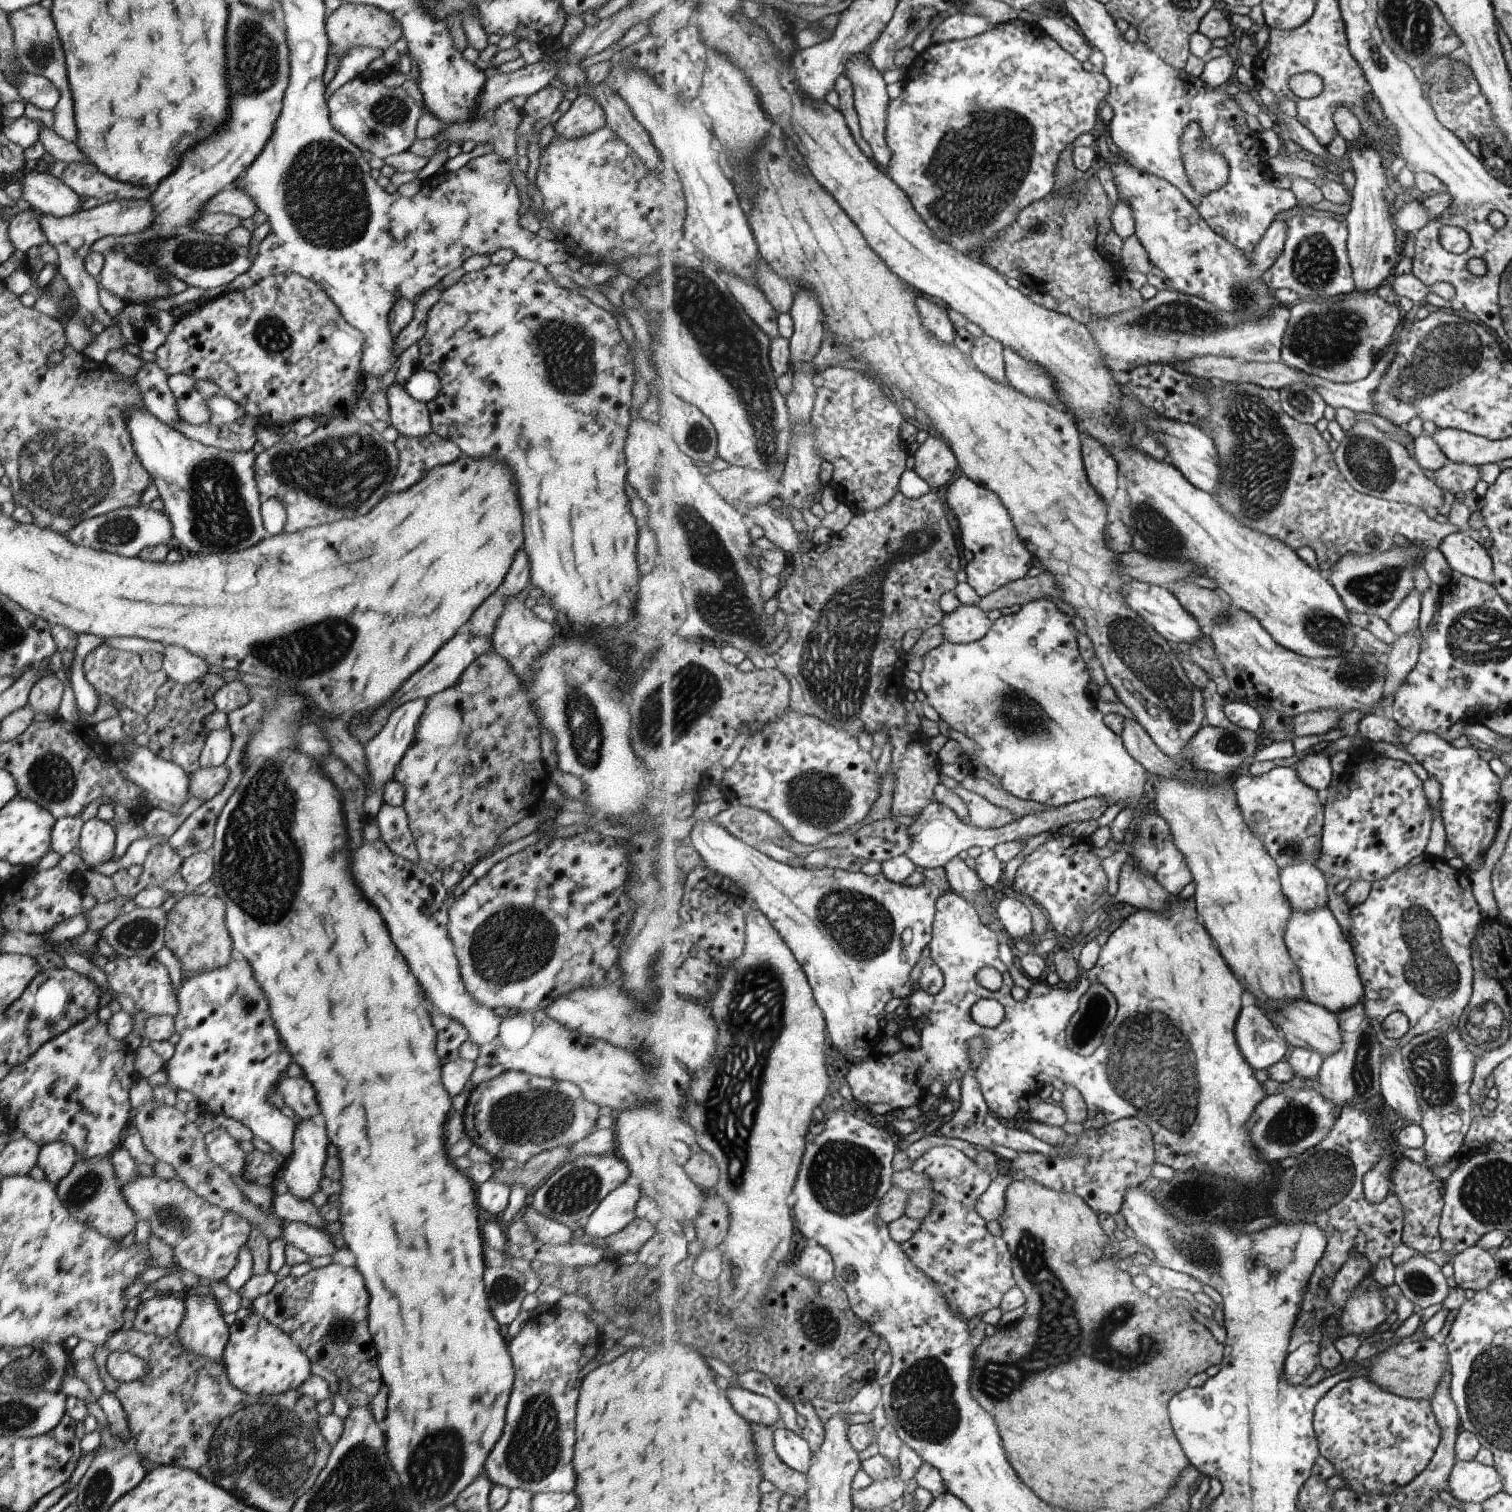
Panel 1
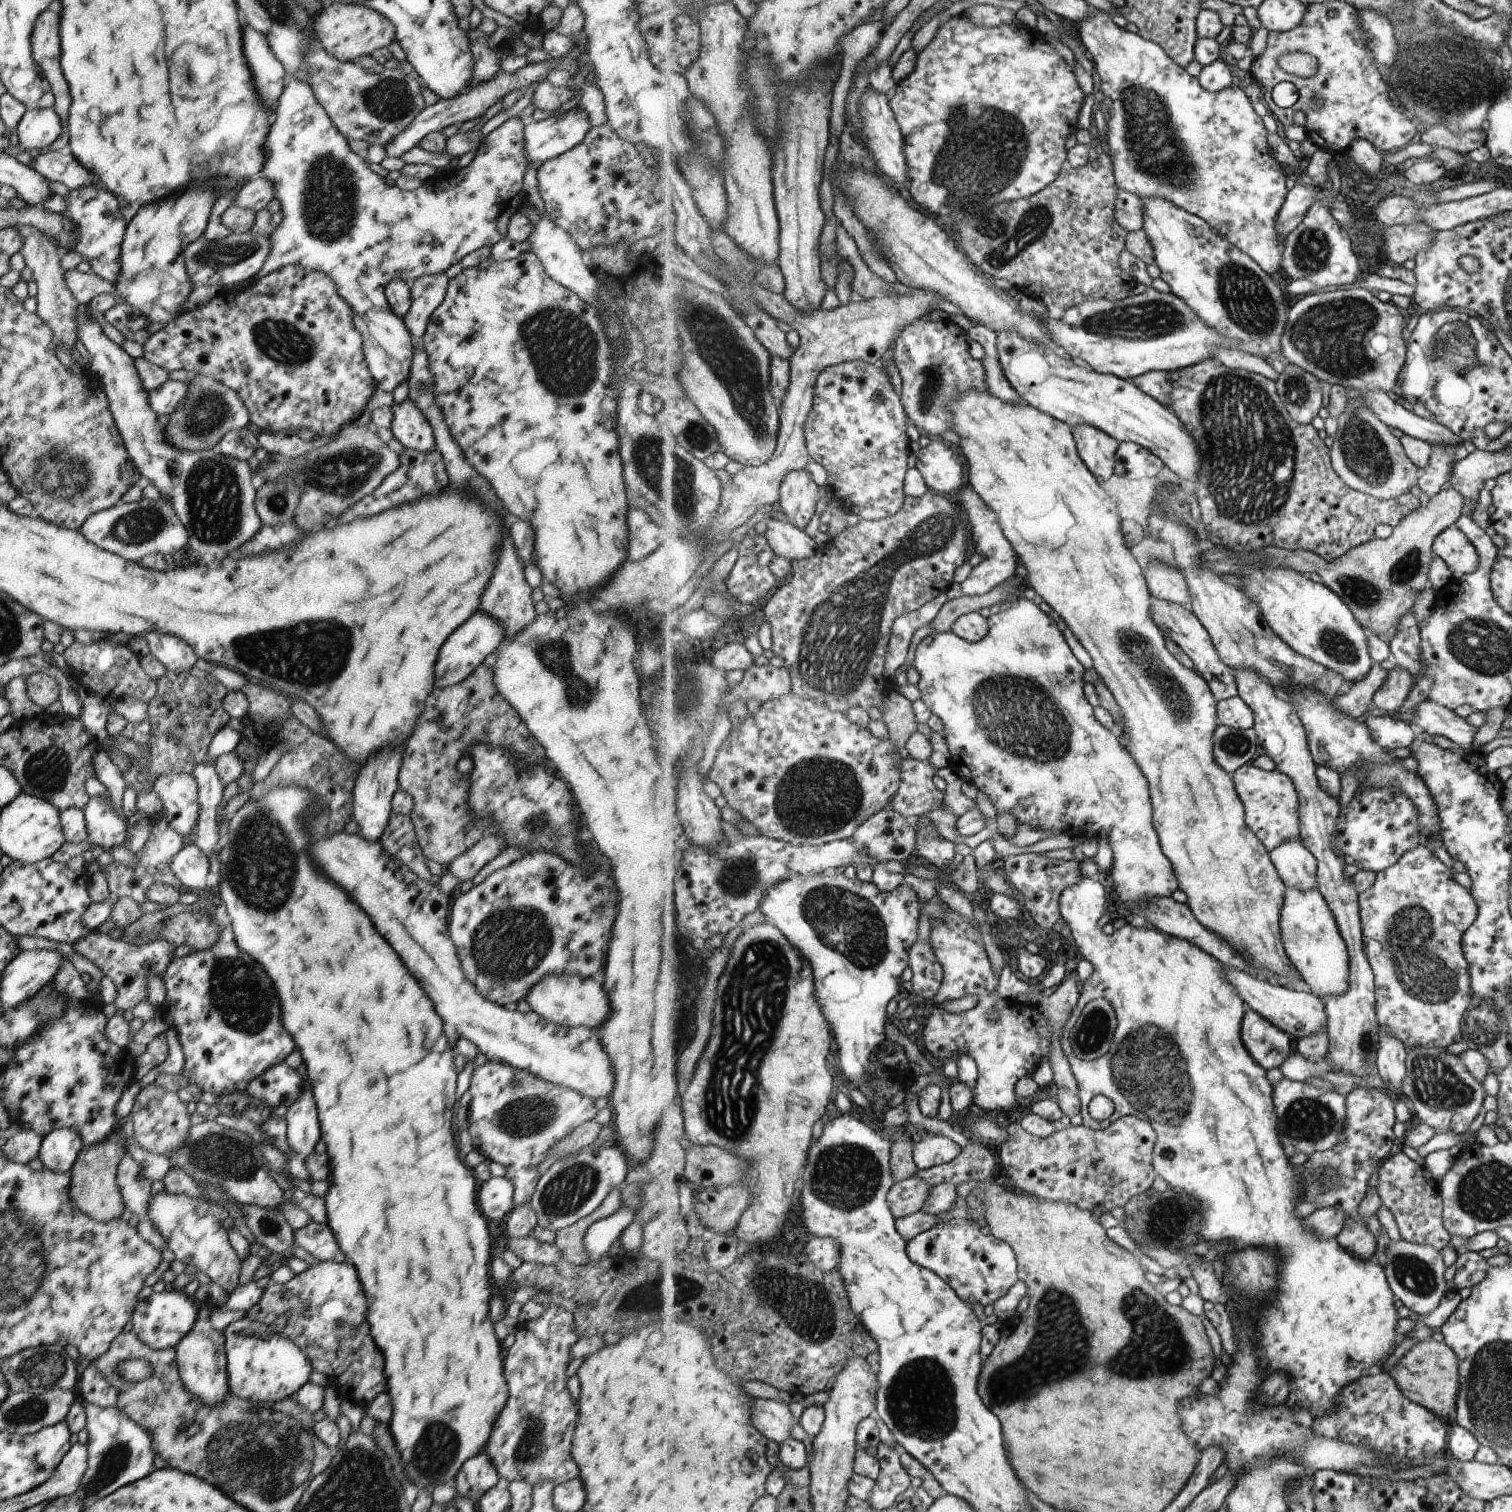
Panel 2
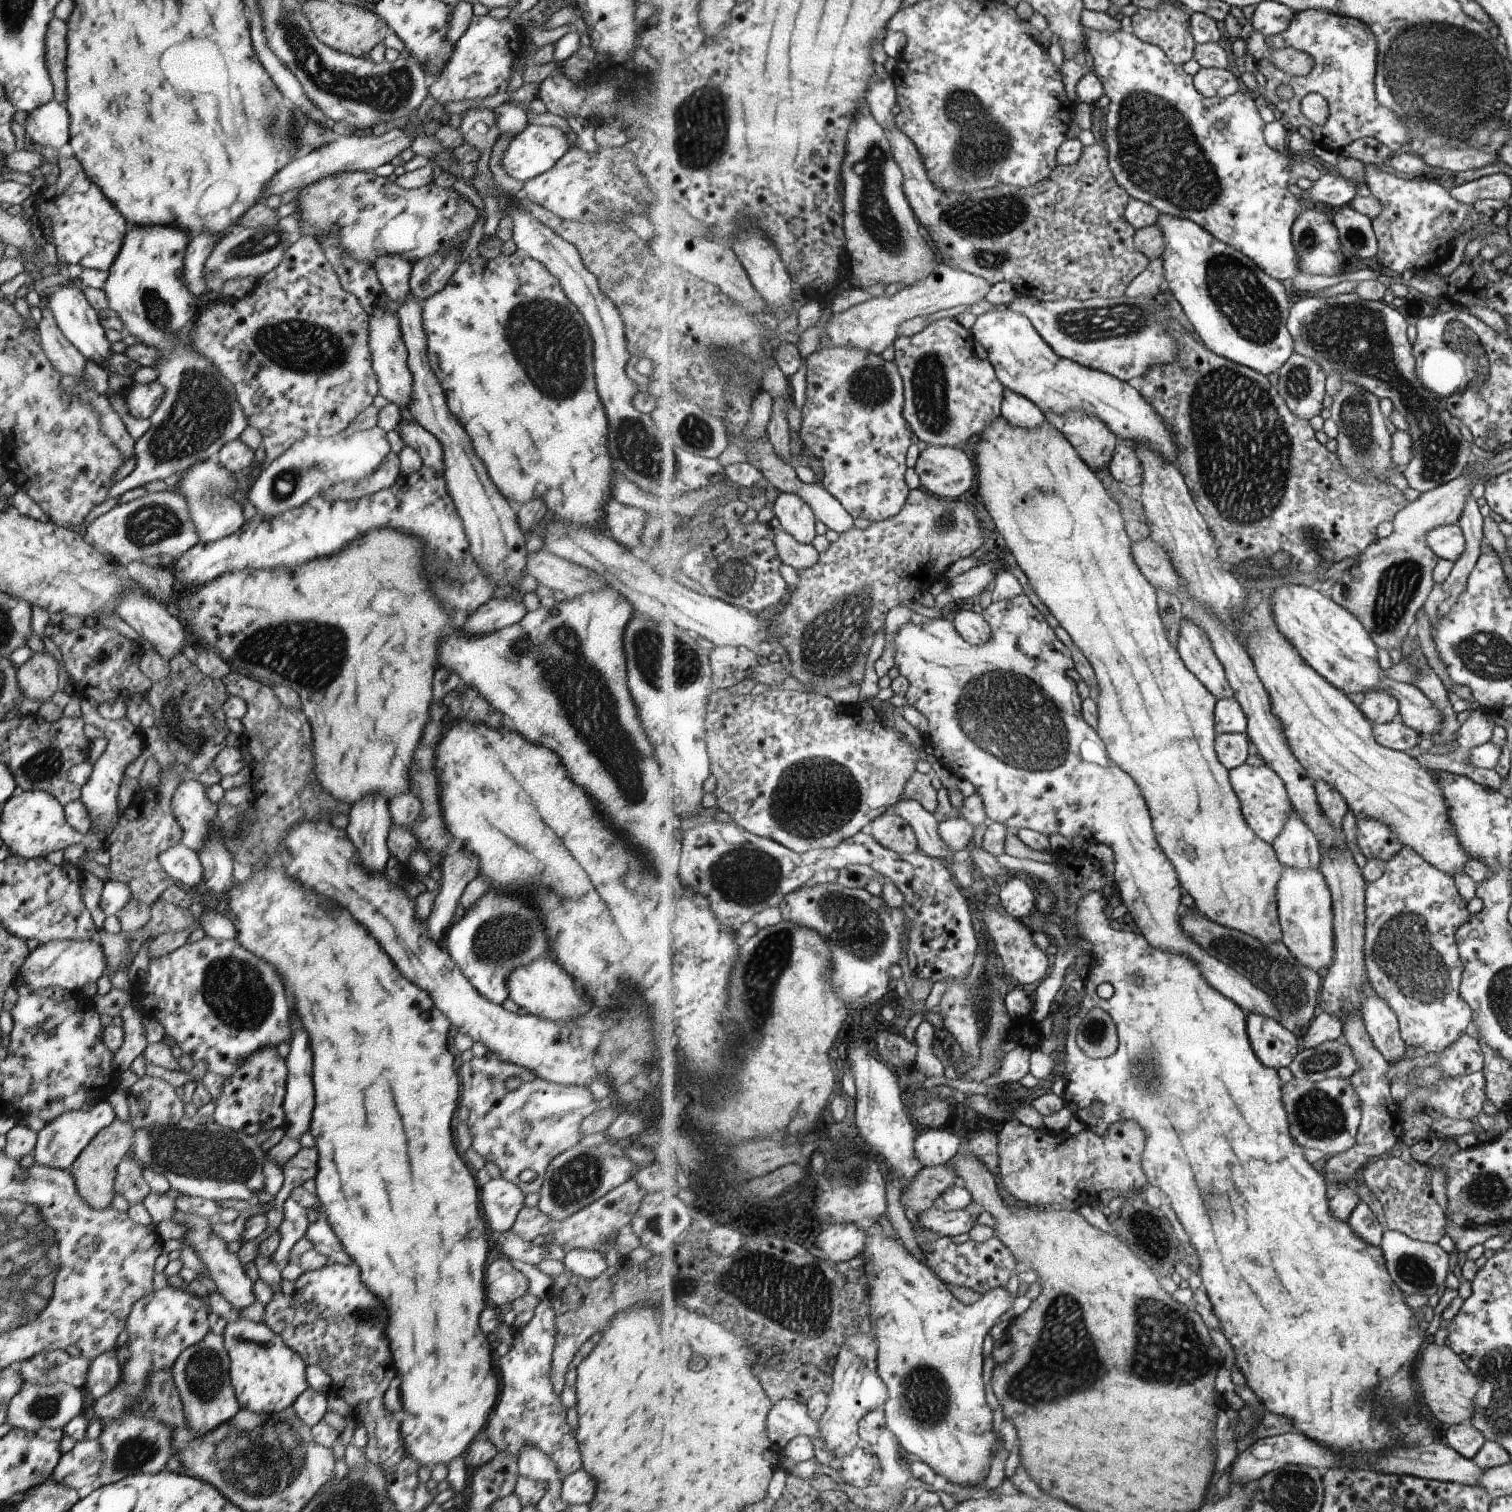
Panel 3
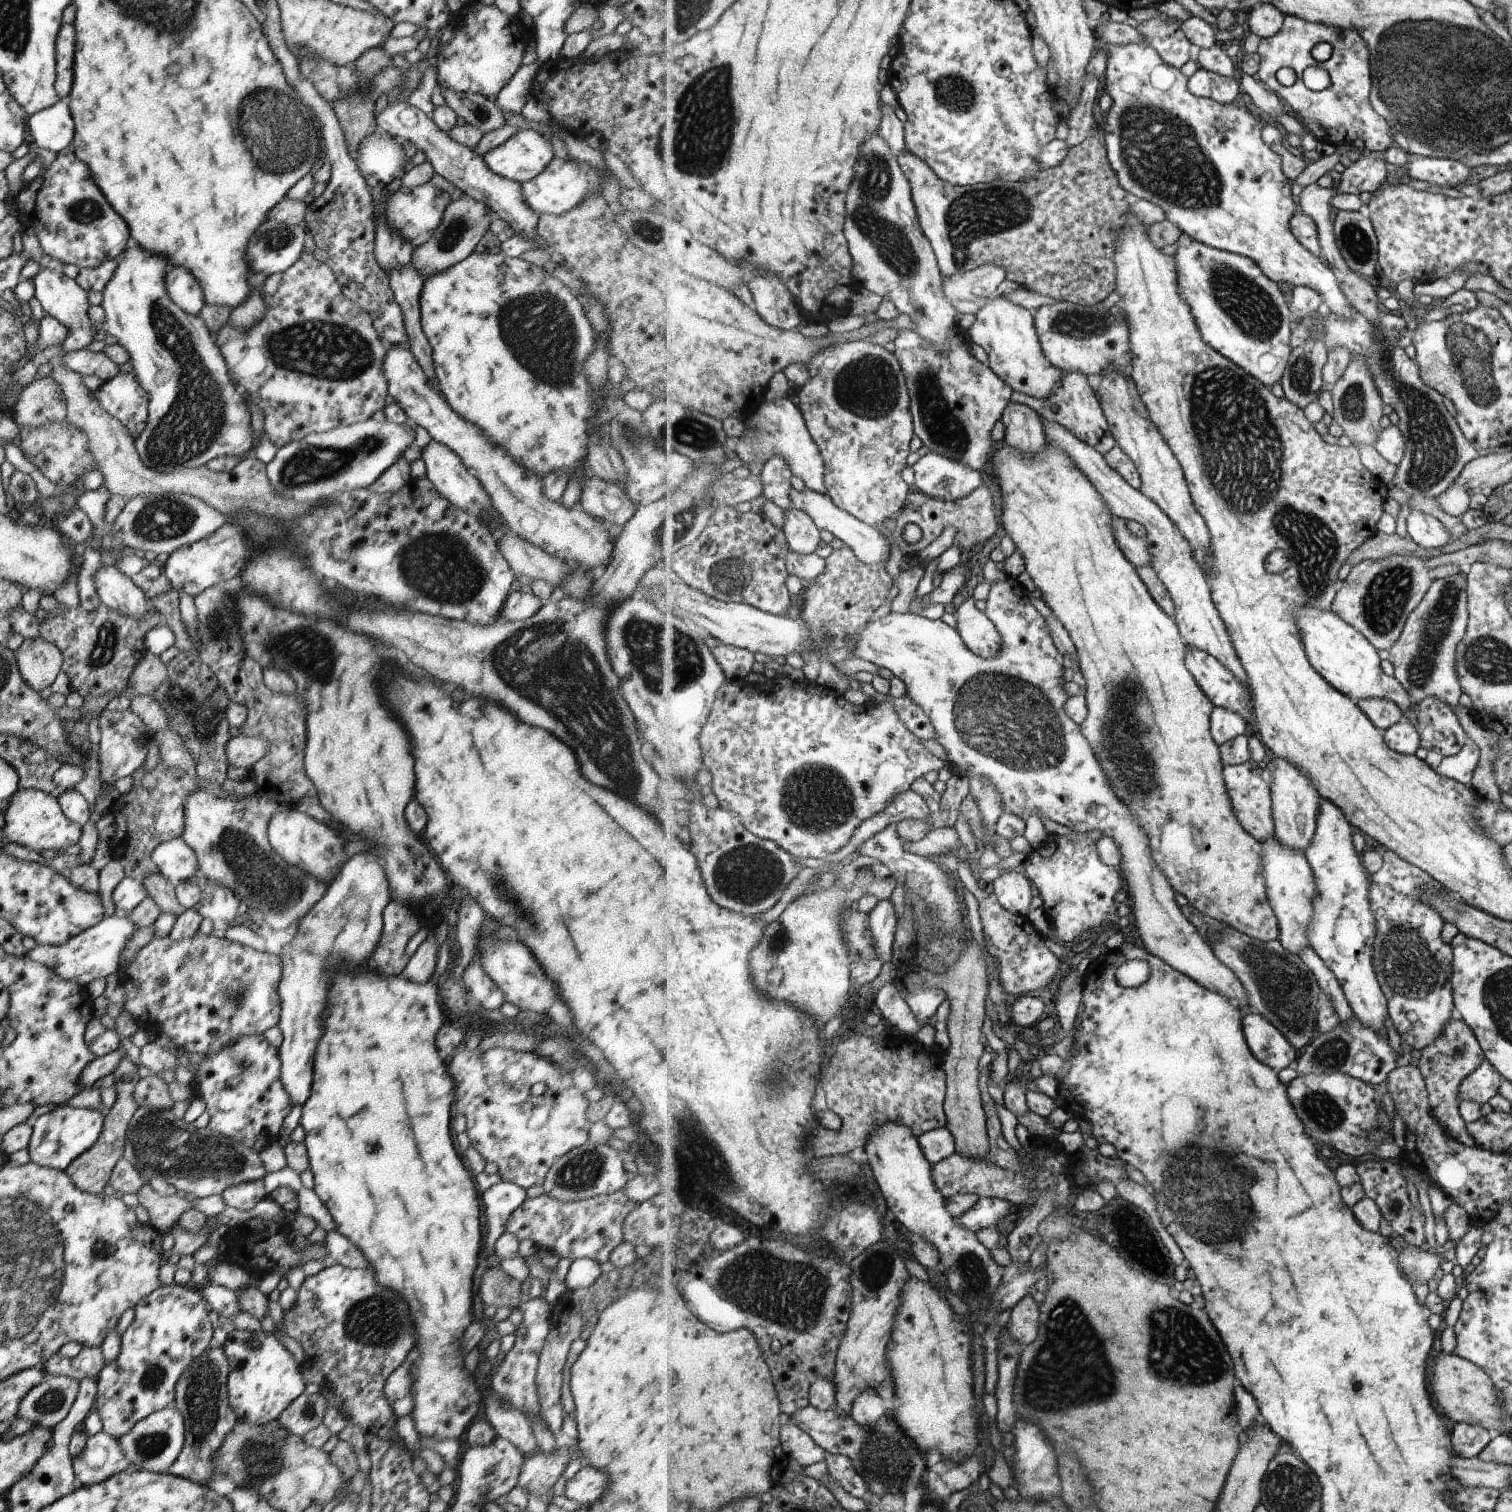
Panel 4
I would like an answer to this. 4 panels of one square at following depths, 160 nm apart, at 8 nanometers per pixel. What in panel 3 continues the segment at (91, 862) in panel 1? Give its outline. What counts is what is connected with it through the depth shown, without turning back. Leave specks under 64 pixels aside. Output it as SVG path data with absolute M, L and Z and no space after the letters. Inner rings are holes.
M86 702L82 708L83 719L90 723L101 732L108 740L106 747L100 757L92 764L92 771L87 782L80 787L79 800L85 806L92 829L102 831L107 837L112 828L115 828L120 817L118 812L118 790L125 767L141 753L144 748L142 730L133 726L126 718L121 720L107 720L101 718L93 703Z

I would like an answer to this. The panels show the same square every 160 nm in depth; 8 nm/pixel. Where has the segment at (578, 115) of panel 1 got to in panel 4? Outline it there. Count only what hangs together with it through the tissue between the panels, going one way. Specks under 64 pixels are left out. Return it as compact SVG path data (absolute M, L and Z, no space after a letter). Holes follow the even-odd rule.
M530 128L518 130L483 155L482 161L495 174L522 183L537 176L553 158L550 140Z

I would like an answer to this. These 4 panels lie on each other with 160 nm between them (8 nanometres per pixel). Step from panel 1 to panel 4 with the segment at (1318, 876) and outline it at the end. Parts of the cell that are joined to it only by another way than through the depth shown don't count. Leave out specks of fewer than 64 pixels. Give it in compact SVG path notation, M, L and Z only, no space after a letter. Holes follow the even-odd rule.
M1269 755L1269 760L1275 777L1272 786L1272 807L1276 824L1274 836L1287 848L1305 854L1316 833L1322 796L1310 777L1302 769L1291 764L1291 761L1273 755Z

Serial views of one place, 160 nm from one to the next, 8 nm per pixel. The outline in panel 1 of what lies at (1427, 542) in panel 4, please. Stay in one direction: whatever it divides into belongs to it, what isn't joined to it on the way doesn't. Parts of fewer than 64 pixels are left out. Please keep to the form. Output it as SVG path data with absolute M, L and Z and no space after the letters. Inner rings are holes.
M1461 531L1449 535L1439 546L1456 575L1494 583L1494 562L1479 540Z

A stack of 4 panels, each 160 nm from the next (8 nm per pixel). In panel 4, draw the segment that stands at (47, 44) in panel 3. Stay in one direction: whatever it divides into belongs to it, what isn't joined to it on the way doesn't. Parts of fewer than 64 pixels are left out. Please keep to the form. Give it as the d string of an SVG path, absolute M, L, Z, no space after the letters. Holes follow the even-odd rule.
M70 24L59 25L54 40L55 80L53 88L58 98L68 96L72 81L72 62L74 61L74 30Z

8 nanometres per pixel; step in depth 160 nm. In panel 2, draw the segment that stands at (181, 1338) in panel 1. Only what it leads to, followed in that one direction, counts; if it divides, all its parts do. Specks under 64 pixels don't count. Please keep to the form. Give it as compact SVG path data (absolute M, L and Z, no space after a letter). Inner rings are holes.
M203 1280L192 1295L199 1308L197 1320L191 1326L191 1331L187 1332L187 1335L183 1336L173 1349L173 1363L176 1366L179 1380L183 1388L189 1392L189 1396L195 1396L199 1404L219 1406L219 1404L225 1404L228 1395L226 1359L223 1334L211 1328L209 1324L209 1314L214 1306L209 1300L208 1288L207 1281Z

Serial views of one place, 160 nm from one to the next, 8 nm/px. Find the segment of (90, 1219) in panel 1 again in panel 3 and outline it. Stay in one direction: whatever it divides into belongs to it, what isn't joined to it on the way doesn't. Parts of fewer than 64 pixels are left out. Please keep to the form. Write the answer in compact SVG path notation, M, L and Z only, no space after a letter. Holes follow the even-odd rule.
M113 1119L110 1125L102 1128L88 1143L85 1148L75 1157L73 1164L67 1169L73 1175L75 1188L79 1196L96 1211L113 1206L115 1198L113 1181L116 1166L119 1164L123 1154L129 1150L133 1142L131 1136L133 1130L128 1121Z

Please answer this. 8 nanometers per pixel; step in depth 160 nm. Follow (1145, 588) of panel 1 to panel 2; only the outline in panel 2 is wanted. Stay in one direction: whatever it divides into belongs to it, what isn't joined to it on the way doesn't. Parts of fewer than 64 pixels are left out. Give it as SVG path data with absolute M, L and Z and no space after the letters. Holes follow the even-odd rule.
M1153 598L1152 615L1165 636L1169 636L1195 662L1197 672L1209 682L1211 691L1218 702L1238 697L1238 682L1235 680L1233 670L1219 656L1210 632L1203 626L1193 610L1186 610L1179 603Z

